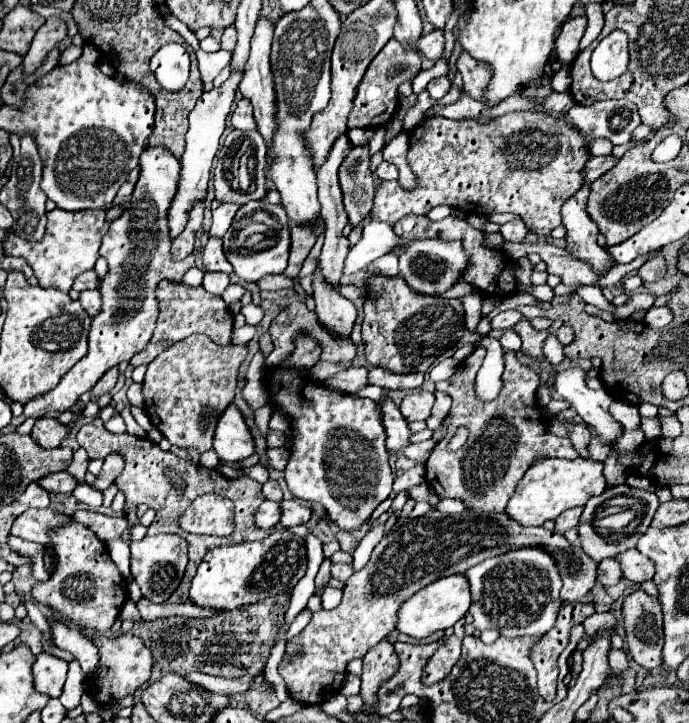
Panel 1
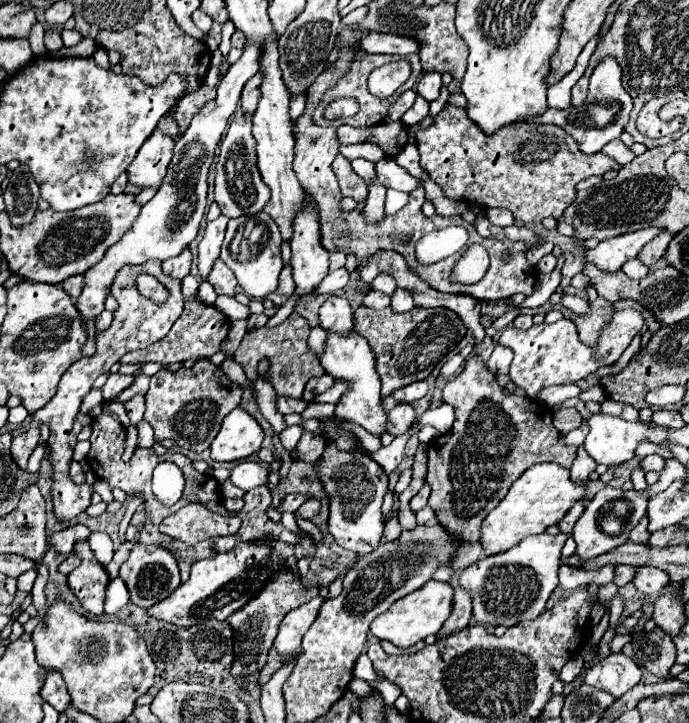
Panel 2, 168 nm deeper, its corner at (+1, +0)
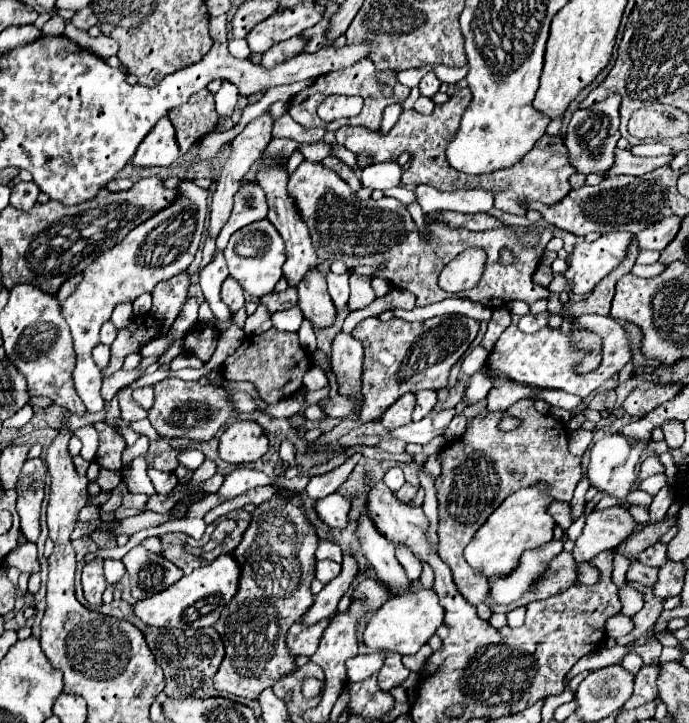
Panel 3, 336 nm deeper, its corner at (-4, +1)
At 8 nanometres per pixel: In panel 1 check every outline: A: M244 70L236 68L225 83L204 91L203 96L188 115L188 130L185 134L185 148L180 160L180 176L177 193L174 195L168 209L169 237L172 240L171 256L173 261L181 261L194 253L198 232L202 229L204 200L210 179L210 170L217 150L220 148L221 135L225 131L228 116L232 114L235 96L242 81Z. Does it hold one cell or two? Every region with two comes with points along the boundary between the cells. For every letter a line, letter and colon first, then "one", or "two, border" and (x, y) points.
A: two, border (203, 202), (200, 201), (188, 213), (188, 220), (184, 228), (172, 240)

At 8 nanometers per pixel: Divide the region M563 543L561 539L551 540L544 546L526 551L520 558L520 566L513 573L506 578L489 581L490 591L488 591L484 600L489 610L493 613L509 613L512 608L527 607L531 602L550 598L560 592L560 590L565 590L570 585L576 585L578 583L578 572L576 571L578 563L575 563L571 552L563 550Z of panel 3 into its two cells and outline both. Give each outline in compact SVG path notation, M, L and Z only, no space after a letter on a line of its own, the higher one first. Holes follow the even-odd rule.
M551 540L544 546L526 551L520 558L520 566L506 578L489 581L494 602L499 605L511 605L521 598L545 571L547 564L563 551L563 541Z
M563 550L547 564L545 571L536 581L536 585L522 594L516 602L512 602L511 605L499 605L494 602L491 591L488 591L484 603L493 613L509 613L512 608L527 607L531 602L550 598L560 590L578 583L577 566L578 563L575 563L572 553Z

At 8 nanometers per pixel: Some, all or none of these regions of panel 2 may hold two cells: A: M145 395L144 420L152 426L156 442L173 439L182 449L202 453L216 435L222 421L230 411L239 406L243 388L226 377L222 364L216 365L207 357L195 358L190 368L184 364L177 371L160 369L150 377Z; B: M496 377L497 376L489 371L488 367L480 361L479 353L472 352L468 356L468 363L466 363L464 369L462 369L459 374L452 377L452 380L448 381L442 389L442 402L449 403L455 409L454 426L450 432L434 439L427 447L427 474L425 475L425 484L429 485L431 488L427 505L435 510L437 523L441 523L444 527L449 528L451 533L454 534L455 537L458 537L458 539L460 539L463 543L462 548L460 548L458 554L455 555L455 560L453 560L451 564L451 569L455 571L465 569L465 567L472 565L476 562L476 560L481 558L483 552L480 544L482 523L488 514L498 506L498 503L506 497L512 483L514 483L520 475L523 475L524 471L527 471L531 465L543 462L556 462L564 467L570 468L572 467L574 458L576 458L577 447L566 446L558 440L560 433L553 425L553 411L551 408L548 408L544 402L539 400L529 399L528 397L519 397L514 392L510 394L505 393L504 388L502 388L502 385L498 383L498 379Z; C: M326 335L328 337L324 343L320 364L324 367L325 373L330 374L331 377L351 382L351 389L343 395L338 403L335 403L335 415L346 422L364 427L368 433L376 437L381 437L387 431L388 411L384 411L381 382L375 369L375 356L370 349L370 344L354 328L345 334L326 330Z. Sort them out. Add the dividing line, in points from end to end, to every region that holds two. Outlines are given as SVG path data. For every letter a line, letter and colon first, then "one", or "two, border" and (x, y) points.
A: one
B: one
C: one

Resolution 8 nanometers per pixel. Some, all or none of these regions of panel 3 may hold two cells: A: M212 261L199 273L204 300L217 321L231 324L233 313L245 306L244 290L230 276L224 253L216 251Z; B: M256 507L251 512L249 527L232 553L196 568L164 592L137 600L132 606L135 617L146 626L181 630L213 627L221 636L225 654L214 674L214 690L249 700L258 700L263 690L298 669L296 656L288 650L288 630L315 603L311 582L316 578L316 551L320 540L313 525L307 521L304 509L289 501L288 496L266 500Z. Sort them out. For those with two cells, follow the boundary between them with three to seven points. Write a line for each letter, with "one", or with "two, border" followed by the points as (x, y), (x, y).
A: two, border (229, 274), (222, 282), (219, 294), (232, 313)
B: two, border (231, 553), (240, 570), (237, 589), (212, 626)

